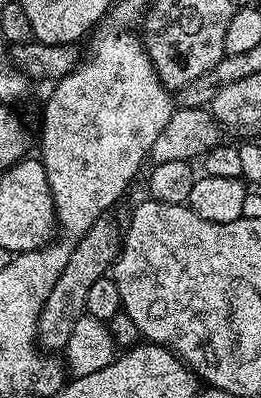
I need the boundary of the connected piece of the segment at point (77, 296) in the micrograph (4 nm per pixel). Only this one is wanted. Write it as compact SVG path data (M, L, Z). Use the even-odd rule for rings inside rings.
M106 222L92 225L92 229L88 229L88 233L74 243L74 252L68 257L68 265L64 265L64 273L56 277L56 285L52 285L52 293L48 293L44 309L40 309L36 343L43 352L58 353L65 349L72 329L86 315L86 302L92 285L96 285L96 281L111 270L114 260L118 258L120 235L117 230L114 232L112 224Z

